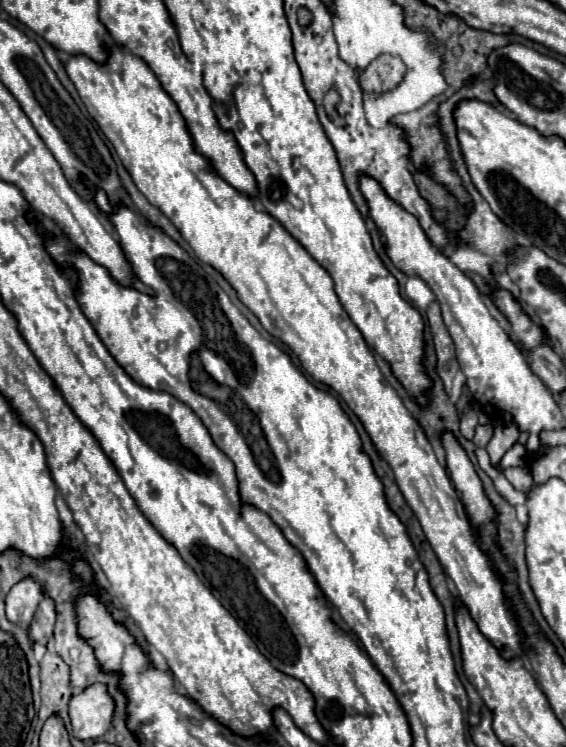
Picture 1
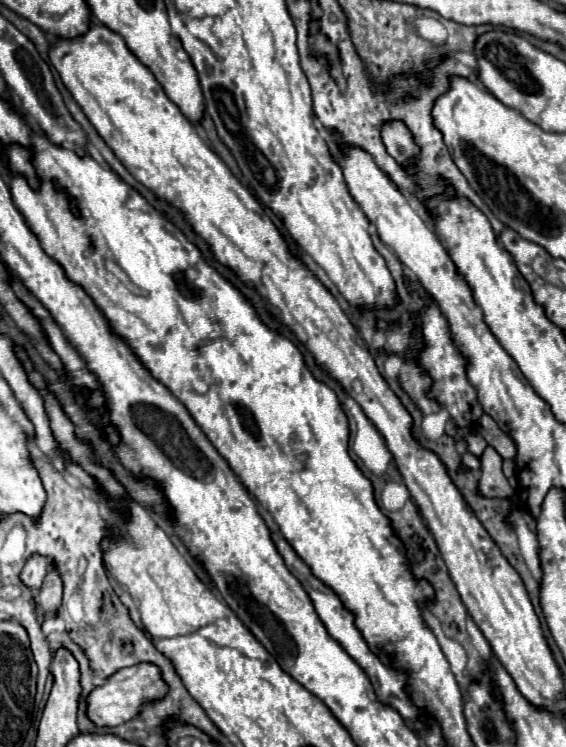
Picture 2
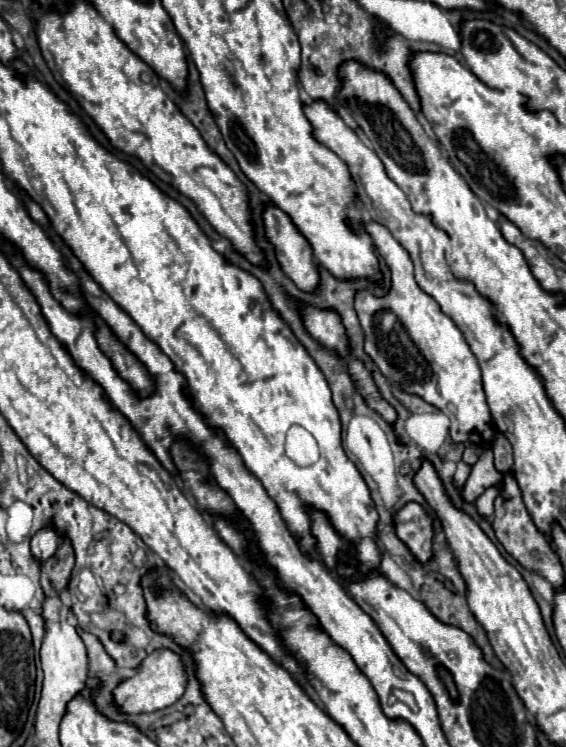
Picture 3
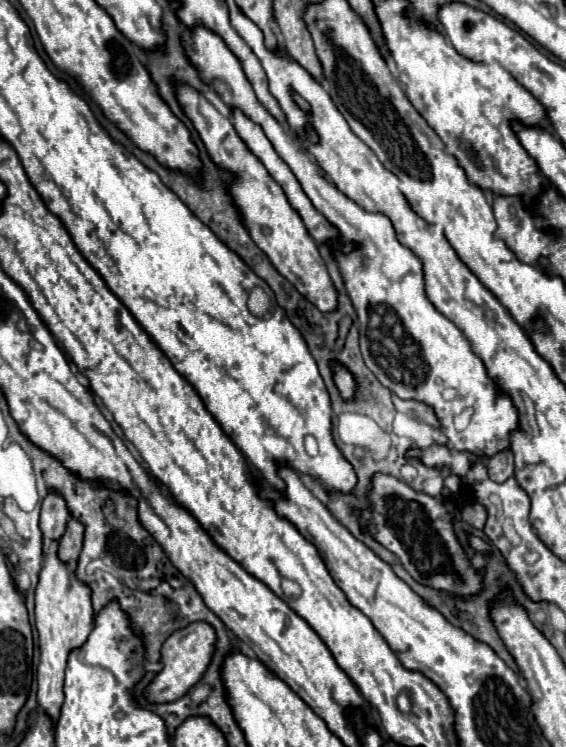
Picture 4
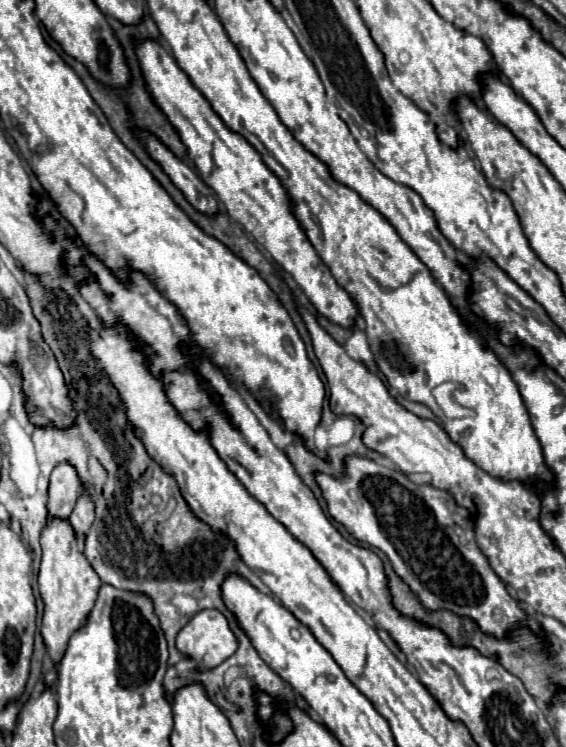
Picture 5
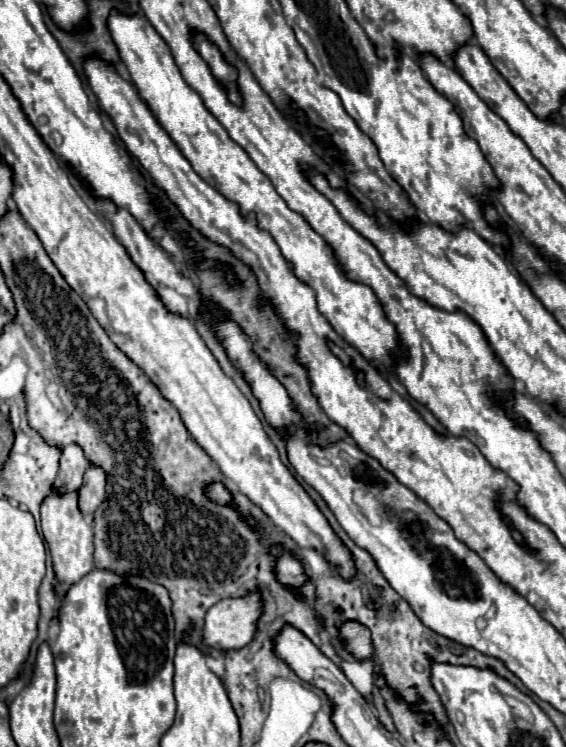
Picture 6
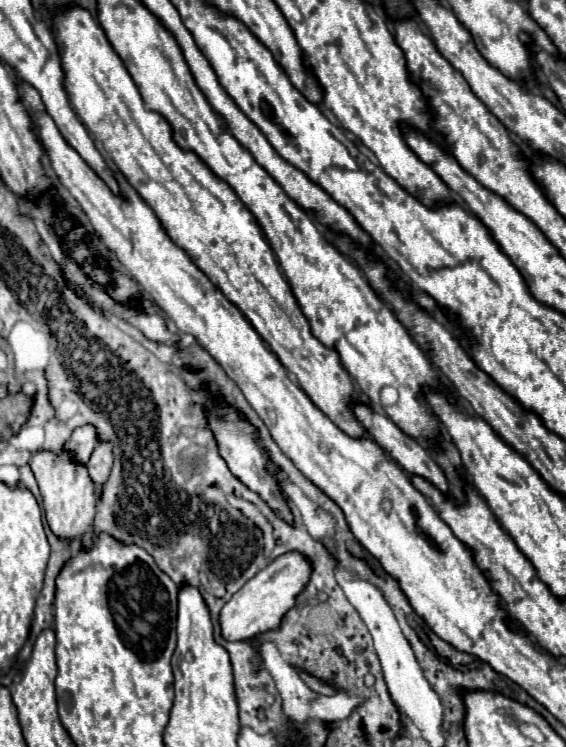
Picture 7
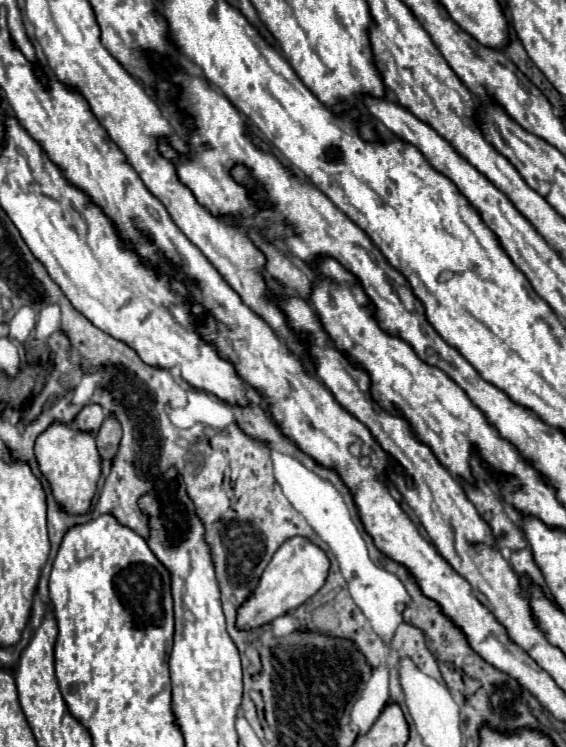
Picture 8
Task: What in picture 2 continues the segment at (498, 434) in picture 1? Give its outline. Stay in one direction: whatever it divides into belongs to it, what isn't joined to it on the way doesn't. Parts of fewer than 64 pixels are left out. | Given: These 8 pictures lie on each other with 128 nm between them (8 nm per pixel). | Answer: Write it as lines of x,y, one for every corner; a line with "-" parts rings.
488,446
480,456
482,470
480,470
480,494
488,498
508,498
514,490
510,488
504,472
502,472
502,456

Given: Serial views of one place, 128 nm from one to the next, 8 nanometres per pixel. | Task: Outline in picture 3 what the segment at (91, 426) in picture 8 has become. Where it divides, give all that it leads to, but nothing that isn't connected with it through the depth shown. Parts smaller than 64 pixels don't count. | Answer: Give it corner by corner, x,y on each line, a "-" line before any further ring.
40,530
40,532
36,532
30,538
32,558
38,560
40,566
44,566
44,562
54,556
58,544
60,544
60,536
56,534
56,530

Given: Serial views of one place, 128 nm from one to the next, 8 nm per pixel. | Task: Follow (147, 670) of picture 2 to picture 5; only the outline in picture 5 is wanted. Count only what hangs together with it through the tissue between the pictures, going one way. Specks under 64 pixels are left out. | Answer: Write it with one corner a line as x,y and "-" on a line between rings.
202,610
178,632
176,648
196,660
200,670
208,670
230,658
238,642
218,610

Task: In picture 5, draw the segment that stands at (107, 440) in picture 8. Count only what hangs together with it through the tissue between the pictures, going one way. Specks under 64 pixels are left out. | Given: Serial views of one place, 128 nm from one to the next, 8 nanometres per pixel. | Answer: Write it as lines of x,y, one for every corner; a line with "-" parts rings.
82,492
70,514
70,524
72,528
76,528
76,536
82,538
92,526
92,522
94,522
94,502
88,498
86,492

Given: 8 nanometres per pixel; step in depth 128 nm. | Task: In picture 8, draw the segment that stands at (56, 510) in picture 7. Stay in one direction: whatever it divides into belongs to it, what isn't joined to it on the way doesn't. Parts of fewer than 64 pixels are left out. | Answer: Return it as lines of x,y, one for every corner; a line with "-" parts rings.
56,422
38,436
34,456
60,508
74,516
86,514
90,510
92,498
96,494
96,484
100,478
100,456
96,448
96,438
88,432
80,432
78,428
74,428
74,424

